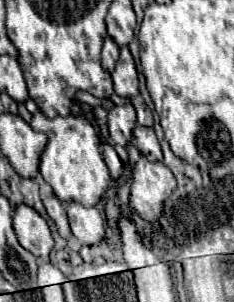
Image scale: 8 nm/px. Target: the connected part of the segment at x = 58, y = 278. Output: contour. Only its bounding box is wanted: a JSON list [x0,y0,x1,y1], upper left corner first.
[37,262,67,286]

